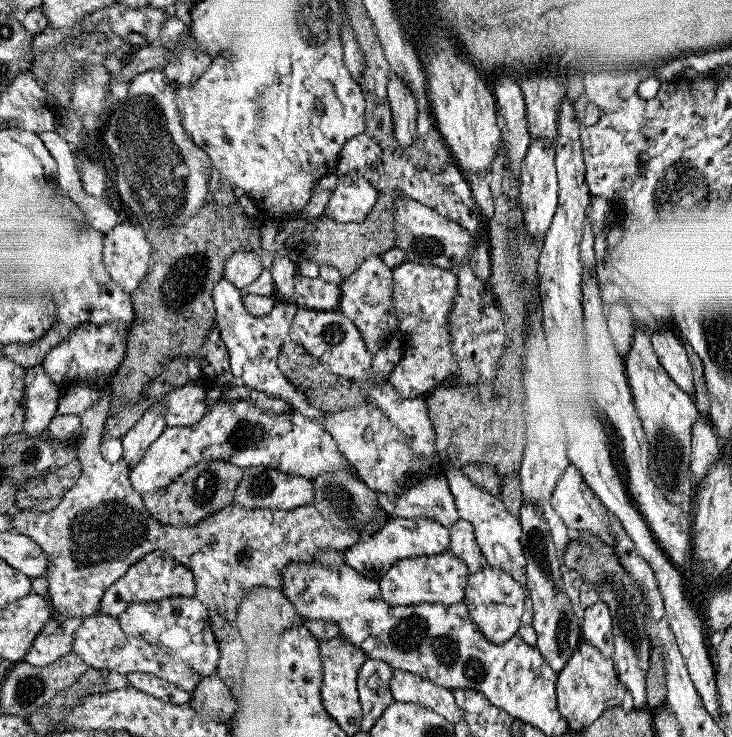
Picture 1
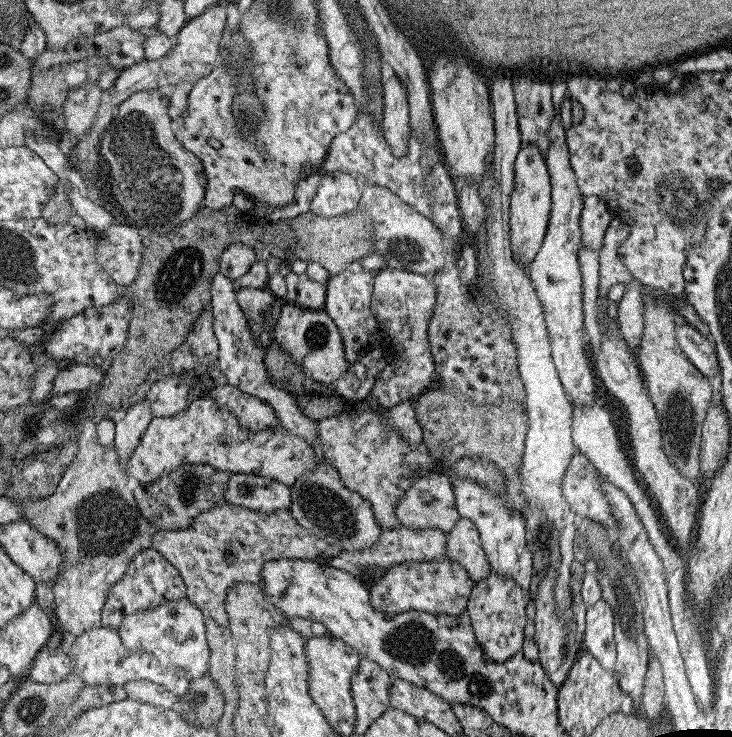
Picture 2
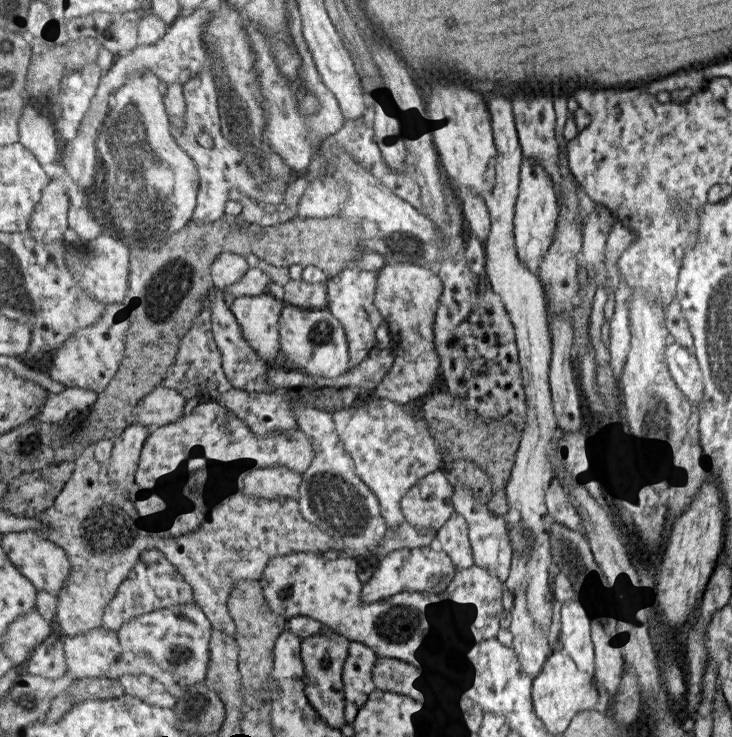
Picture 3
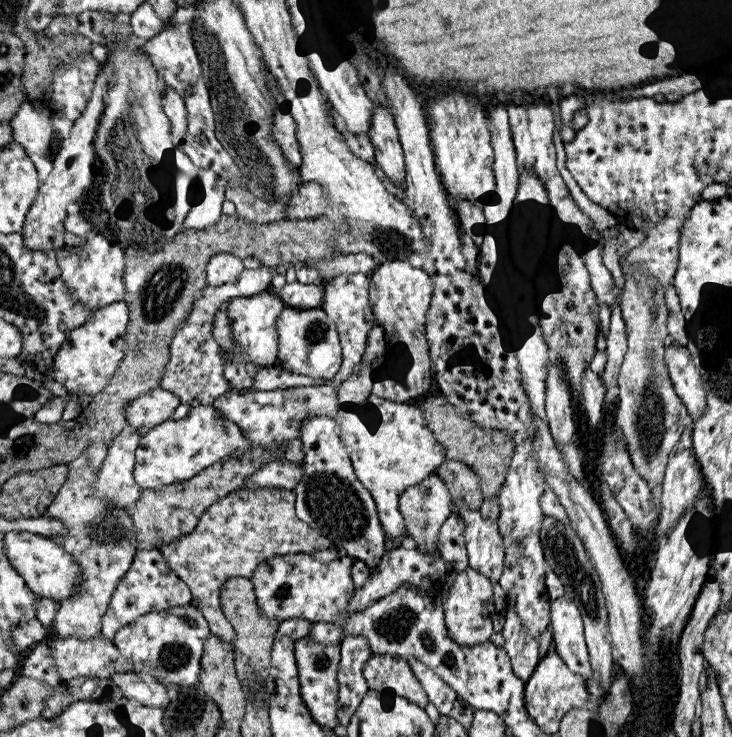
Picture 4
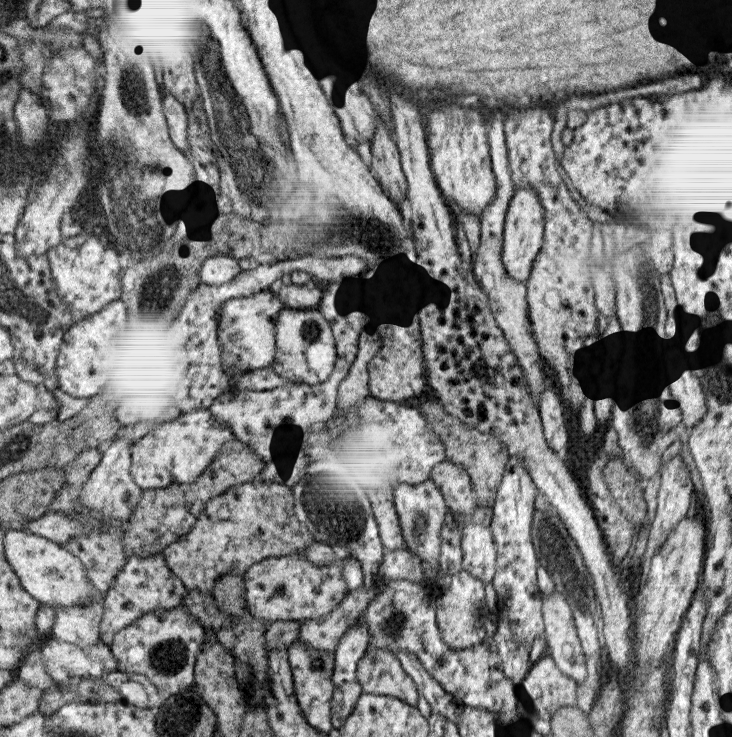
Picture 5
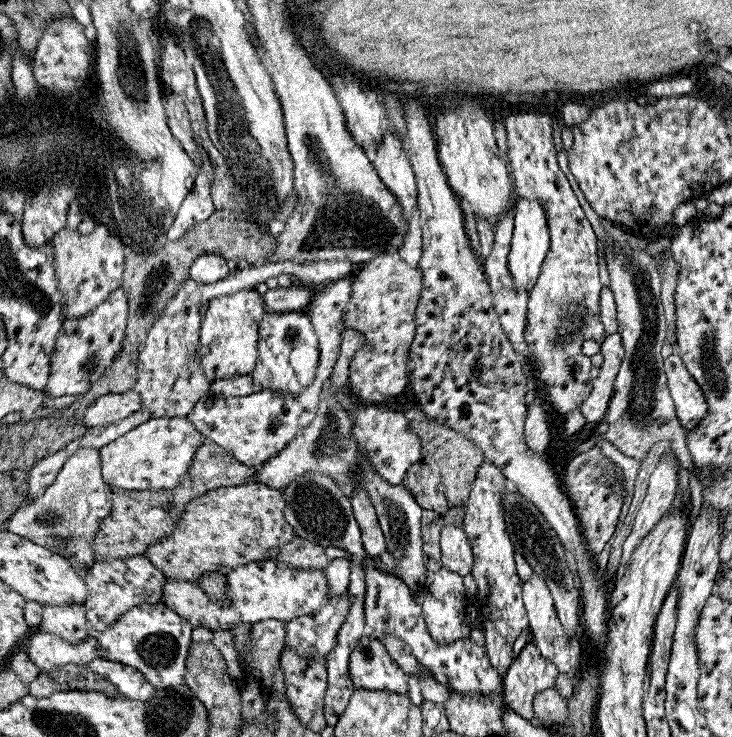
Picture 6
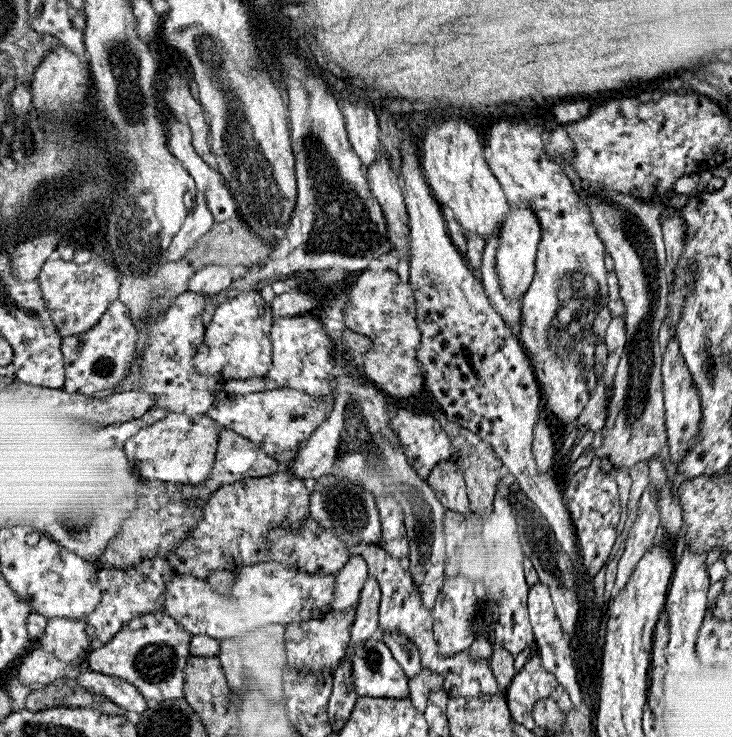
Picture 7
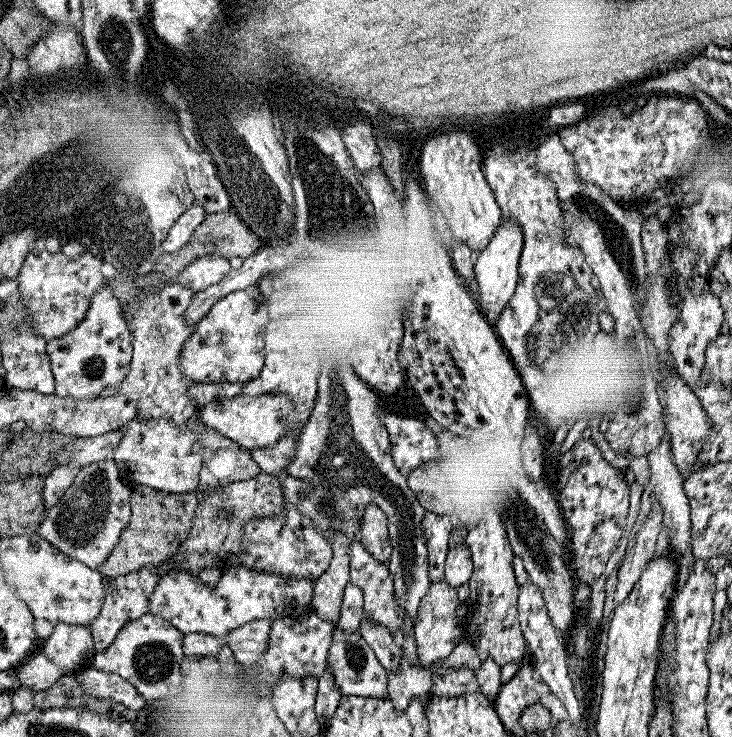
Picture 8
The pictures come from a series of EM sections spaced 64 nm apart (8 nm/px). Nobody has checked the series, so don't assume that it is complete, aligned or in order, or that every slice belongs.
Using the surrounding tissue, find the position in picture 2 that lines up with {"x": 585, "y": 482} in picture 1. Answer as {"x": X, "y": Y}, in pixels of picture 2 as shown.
{"x": 599, "y": 460}

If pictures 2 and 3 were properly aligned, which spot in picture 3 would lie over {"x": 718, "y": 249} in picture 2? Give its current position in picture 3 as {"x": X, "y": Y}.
{"x": 719, "y": 261}

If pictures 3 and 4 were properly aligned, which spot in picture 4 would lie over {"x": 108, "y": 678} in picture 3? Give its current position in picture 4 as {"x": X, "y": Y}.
{"x": 108, "y": 678}

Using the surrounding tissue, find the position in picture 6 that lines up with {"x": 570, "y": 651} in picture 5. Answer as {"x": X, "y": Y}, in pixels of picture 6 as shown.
{"x": 559, "y": 635}

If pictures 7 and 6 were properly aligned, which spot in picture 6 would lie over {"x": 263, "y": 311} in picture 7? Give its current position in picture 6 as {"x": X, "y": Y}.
{"x": 251, "y": 306}

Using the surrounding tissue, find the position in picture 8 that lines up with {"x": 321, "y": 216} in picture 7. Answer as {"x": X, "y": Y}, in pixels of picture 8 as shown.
{"x": 320, "y": 211}

